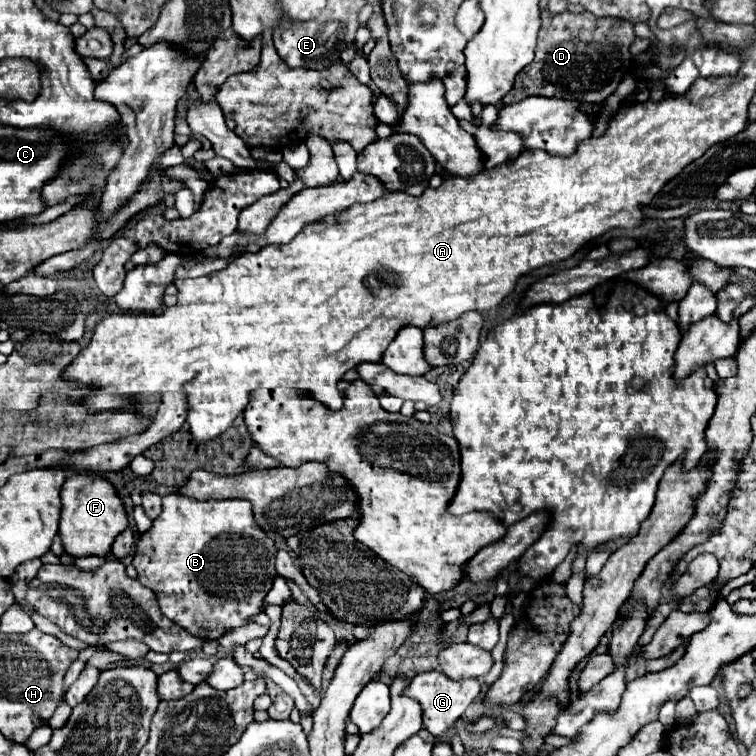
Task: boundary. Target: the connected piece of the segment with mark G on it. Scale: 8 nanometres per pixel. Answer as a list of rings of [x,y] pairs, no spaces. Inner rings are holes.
[[[426,671],[426,673],[418,673],[408,687],[404,687],[402,695],[410,697],[414,701],[420,703],[422,707],[422,721],[424,721],[424,729],[428,729],[434,737],[442,739],[446,737],[446,733],[454,727],[456,719],[462,717],[462,713],[466,711],[466,707],[478,697],[482,685],[478,679],[464,679],[464,681],[452,681],[446,675],[442,675],[440,671]]]

